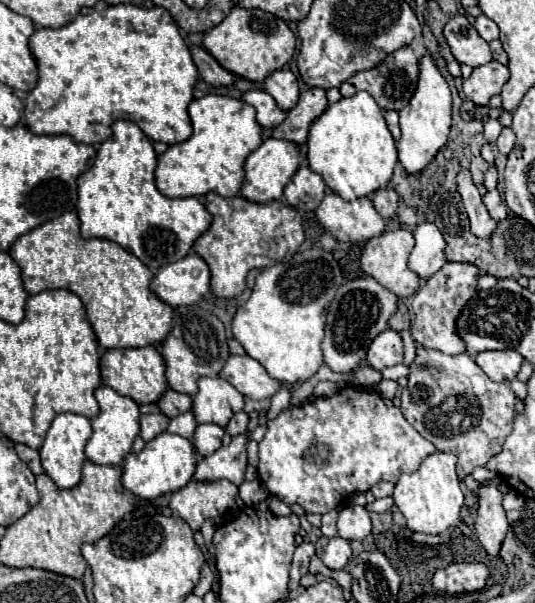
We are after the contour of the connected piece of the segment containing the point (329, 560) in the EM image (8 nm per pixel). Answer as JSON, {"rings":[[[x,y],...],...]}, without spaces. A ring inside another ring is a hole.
{"rings":[[[332,537],[322,551],[322,561],[328,569],[344,569],[350,555],[352,555],[350,543],[342,537]]]}

